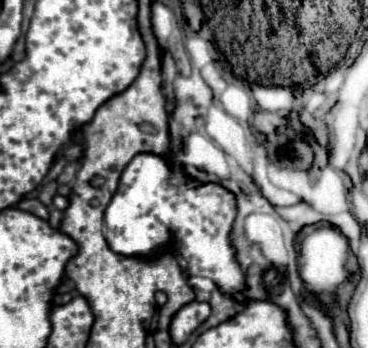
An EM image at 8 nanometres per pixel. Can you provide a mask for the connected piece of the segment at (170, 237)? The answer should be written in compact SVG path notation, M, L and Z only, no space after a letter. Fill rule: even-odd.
M142 153L124 169L118 191L104 211L110 249L120 255L154 257L160 249L174 243L178 253L188 259L192 275L210 277L228 295L242 291L244 275L228 241L236 217L234 195L220 185L200 185L188 179L180 167L180 155L172 155L170 163L166 165L158 155Z

